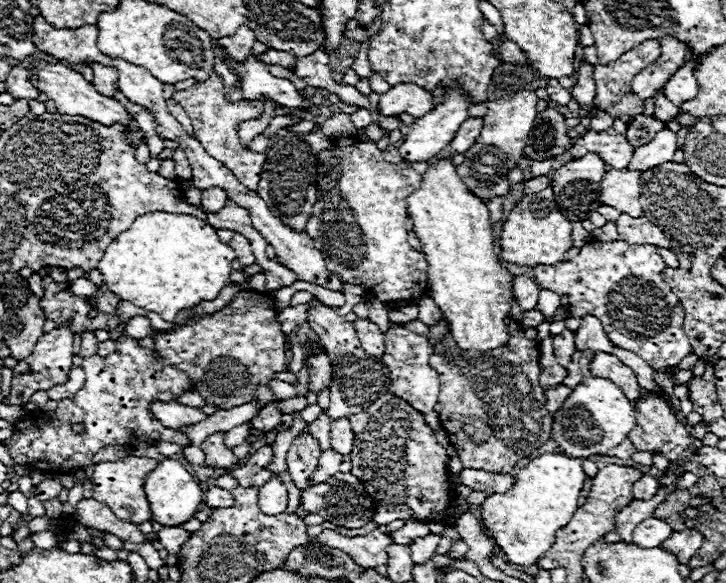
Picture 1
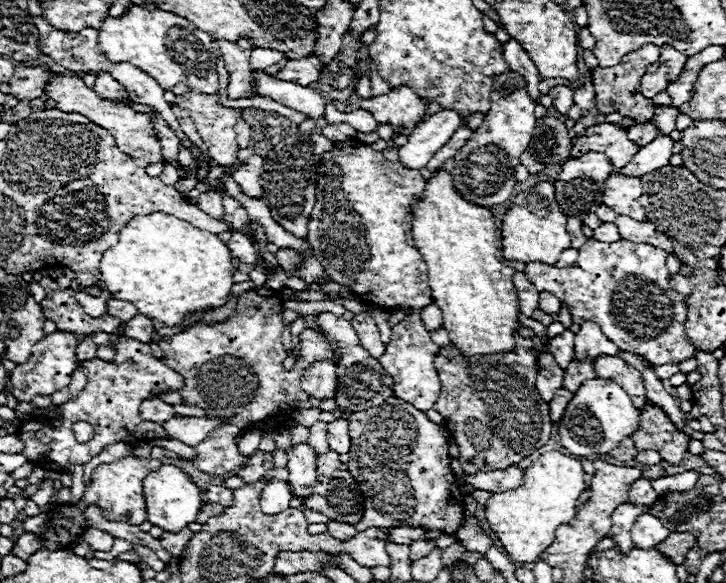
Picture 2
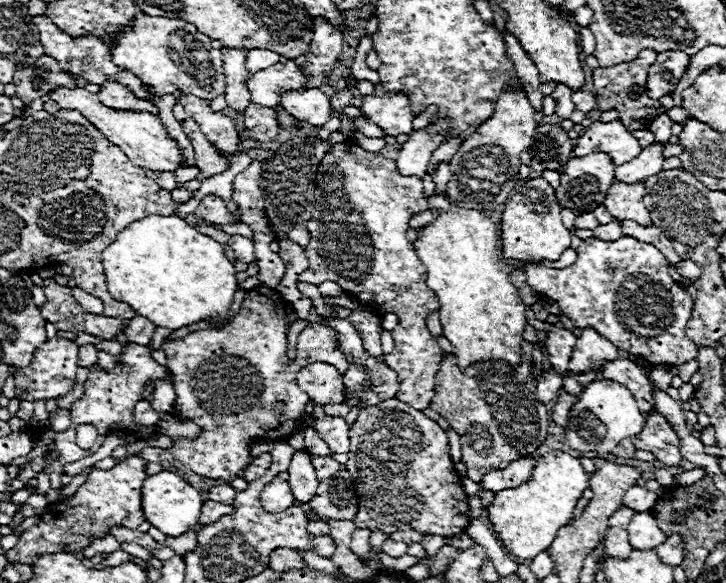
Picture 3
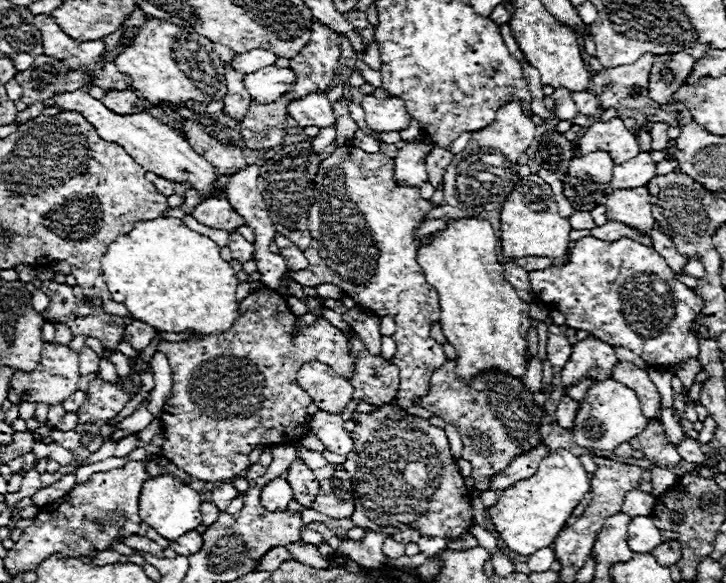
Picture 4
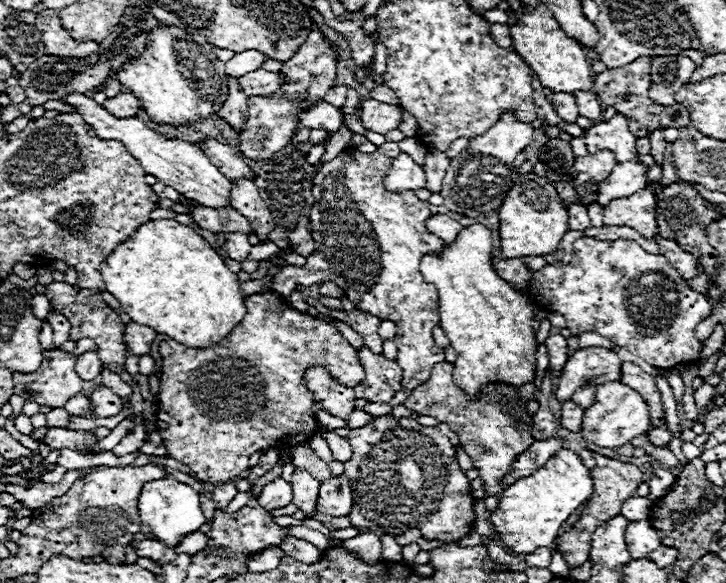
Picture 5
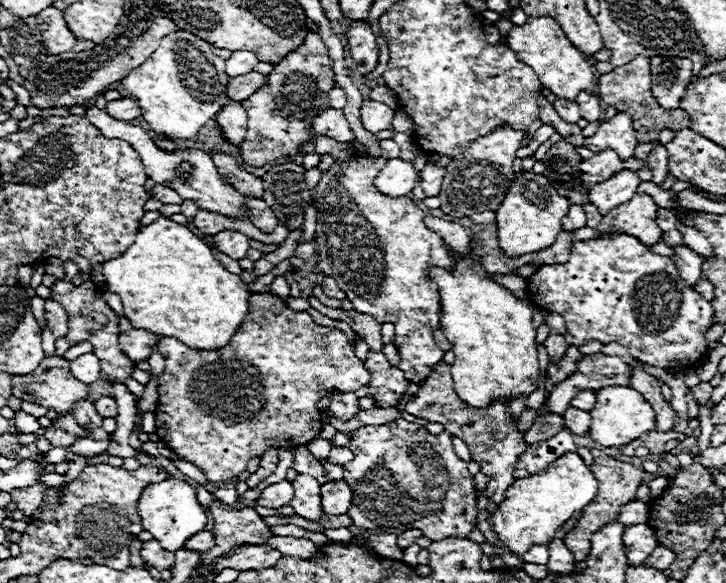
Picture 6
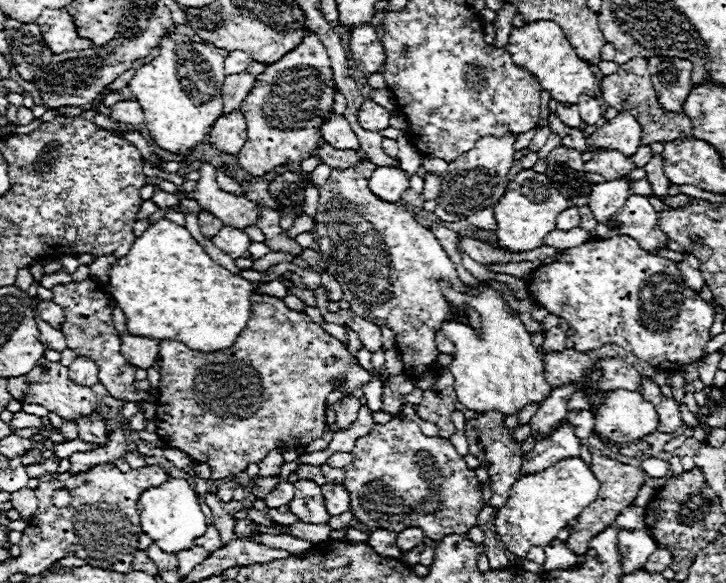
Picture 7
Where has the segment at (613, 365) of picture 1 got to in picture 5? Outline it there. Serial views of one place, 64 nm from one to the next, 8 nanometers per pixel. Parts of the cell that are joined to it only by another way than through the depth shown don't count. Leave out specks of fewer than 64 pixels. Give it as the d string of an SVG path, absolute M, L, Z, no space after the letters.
M624 362L622 382L632 386L636 392L640 392L640 396L648 402L650 416L652 416L652 426L654 428L666 426L666 422L664 422L664 408L662 408L662 396L660 396L660 390L656 386L656 380L650 374L642 372L636 364Z

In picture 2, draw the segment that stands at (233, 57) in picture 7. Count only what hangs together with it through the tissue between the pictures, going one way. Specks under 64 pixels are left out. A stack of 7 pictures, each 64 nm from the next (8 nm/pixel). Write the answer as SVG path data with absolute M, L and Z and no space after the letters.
M254 48L252 54L250 54L250 70L266 70L266 68L278 64L282 58L286 58L286 56L278 50Z

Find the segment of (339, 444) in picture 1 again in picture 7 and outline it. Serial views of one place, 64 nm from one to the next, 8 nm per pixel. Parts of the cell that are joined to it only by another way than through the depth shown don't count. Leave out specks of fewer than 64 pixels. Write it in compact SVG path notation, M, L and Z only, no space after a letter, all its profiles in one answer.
M336 452L336 454L332 454L328 460L326 460L326 464L330 466L330 468L344 468L344 466L348 466L352 462L352 454L350 452Z

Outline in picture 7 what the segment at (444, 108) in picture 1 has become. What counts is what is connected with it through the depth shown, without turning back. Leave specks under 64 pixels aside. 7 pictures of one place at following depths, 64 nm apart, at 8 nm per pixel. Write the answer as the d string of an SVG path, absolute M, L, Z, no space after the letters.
M378 166L372 172L372 178L368 178L368 188L386 202L398 202L402 192L408 188L408 178L400 168Z

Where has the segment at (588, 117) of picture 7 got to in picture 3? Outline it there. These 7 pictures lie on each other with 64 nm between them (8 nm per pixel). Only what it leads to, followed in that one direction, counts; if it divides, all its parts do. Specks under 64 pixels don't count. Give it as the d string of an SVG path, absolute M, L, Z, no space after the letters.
M576 90L572 92L572 102L576 104L576 110L588 114L592 110L596 110L596 96L588 90Z

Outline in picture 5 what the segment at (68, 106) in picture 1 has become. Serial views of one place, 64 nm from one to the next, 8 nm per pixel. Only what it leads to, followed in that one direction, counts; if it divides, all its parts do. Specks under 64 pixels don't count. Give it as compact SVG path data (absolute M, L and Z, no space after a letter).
M70 94L64 98L64 102L76 106L82 118L90 126L94 126L100 138L124 142L130 154L136 156L138 162L144 166L146 174L152 174L158 182L168 182L168 186L178 190L186 200L194 200L200 206L230 206L230 190L232 190L230 180L218 172L218 168L198 146L192 146L190 142L182 140L164 138L162 134L150 130L140 118L116 118L108 114L106 108L102 108L84 94Z

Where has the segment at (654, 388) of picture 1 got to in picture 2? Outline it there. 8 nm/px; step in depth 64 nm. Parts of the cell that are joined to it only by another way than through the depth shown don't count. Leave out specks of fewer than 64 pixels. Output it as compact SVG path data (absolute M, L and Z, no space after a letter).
M620 350L620 358L628 360L628 364L632 364L636 370L640 370L640 374L642 374L642 378L644 378L644 384L646 384L648 400L650 400L654 406L662 408L662 410L668 414L668 418L672 418L672 422L676 422L676 424L684 430L684 426L686 426L684 412L682 412L680 406L676 404L676 400L664 390L662 382L654 376L652 364L648 364L648 362L646 362L642 356L638 356L638 354L630 354L630 352L622 352L622 350Z

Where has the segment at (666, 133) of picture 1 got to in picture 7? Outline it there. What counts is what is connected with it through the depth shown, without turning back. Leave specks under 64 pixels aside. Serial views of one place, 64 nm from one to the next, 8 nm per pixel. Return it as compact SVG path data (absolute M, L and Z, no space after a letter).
M626 178L594 184L588 206L592 208L594 218L598 222L606 222L612 214L616 214L616 210L620 210L620 206L624 206L624 202L630 196L628 186L630 186L630 182Z

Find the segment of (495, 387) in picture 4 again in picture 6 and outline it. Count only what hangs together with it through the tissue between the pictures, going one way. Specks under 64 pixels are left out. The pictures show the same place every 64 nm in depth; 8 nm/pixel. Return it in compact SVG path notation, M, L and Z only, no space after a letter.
M438 362L430 376L426 378L424 386L416 392L416 398L406 404L408 414L424 418L428 422L438 422L444 426L444 432L462 438L468 448L472 458L480 464L482 472L488 476L488 486L486 486L486 496L494 502L500 504L506 498L508 486L512 486L514 478L514 466L518 456L526 450L524 436L518 432L516 422L510 420L510 410L506 404L494 402L488 408L470 408L466 406L460 396L454 392L452 386L452 374L450 374L450 364Z

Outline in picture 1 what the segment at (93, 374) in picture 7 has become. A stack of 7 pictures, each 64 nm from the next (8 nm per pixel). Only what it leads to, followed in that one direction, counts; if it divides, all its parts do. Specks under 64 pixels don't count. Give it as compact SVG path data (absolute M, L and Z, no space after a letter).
M84 332L84 334L82 334L82 344L80 344L78 356L86 358L86 356L96 354L96 346L98 346L98 340L94 338L94 334L92 334L92 332Z

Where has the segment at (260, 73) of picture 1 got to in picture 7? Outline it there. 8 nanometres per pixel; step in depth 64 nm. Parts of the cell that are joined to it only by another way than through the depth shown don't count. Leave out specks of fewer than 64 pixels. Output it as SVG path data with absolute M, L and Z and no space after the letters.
M330 114L330 118L322 124L320 132L322 140L334 146L336 150L360 150L360 142L344 116Z

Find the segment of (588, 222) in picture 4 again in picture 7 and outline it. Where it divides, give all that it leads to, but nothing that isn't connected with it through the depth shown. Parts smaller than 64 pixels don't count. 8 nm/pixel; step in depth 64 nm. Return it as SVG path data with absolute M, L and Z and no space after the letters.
M568 208L568 210L564 210L562 214L558 214L558 220L556 220L558 224L558 230L572 230L572 228L576 228L578 226L578 222L580 222L580 210L578 208Z

